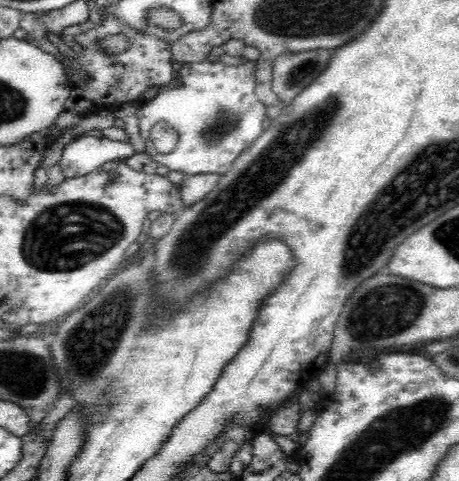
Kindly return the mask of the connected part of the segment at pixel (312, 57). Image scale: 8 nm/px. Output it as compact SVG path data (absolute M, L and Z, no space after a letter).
M314 49L299 53L280 54L272 64L272 90L284 105L303 89L308 88L328 66L332 50Z

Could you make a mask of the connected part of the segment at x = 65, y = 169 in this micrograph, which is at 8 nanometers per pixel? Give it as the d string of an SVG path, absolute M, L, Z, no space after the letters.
M100 133L82 134L63 148L59 164L65 178L84 176L108 162L124 162L135 154L129 143L118 142Z

